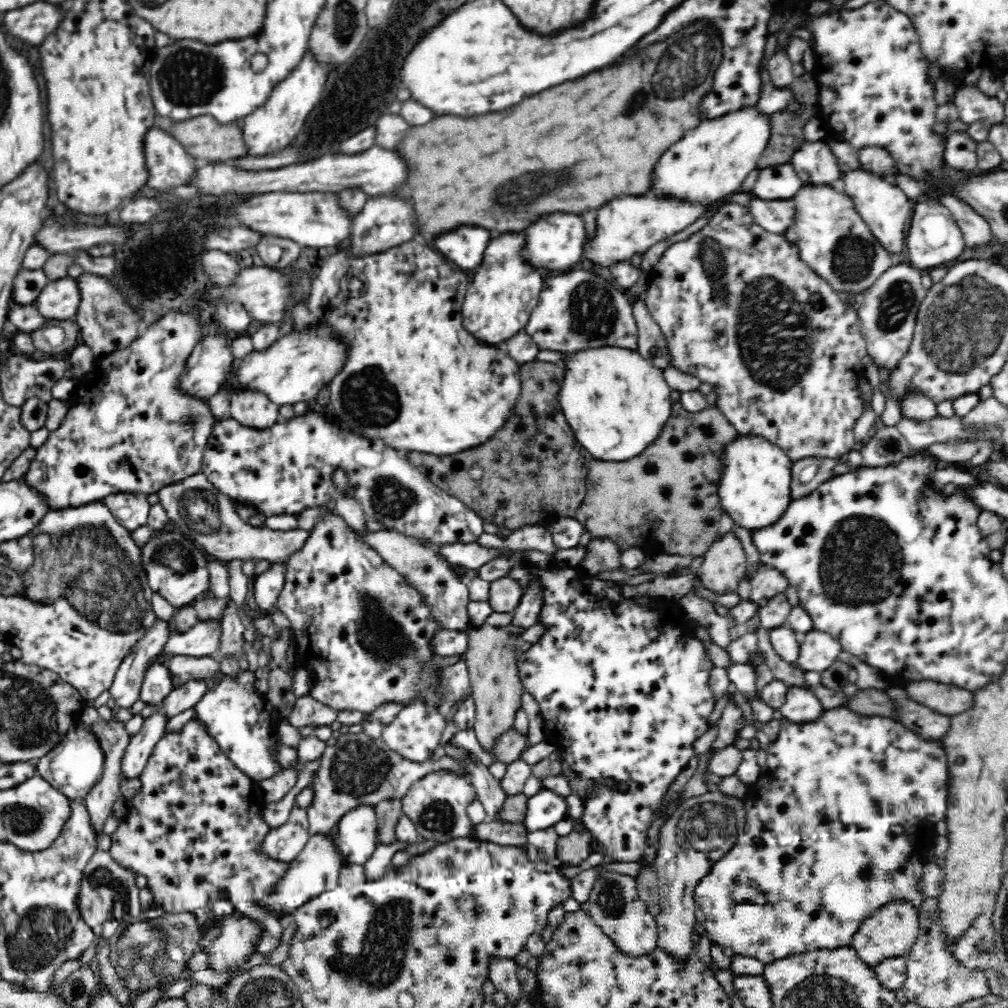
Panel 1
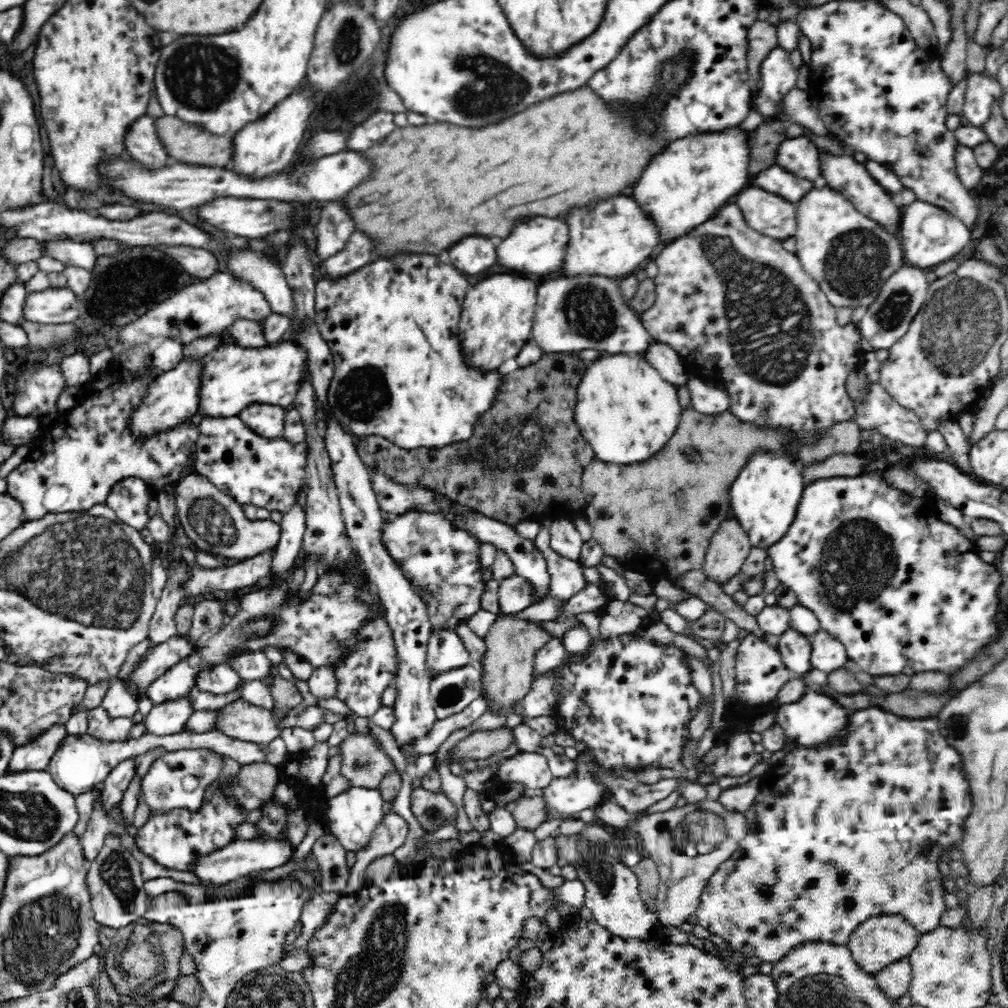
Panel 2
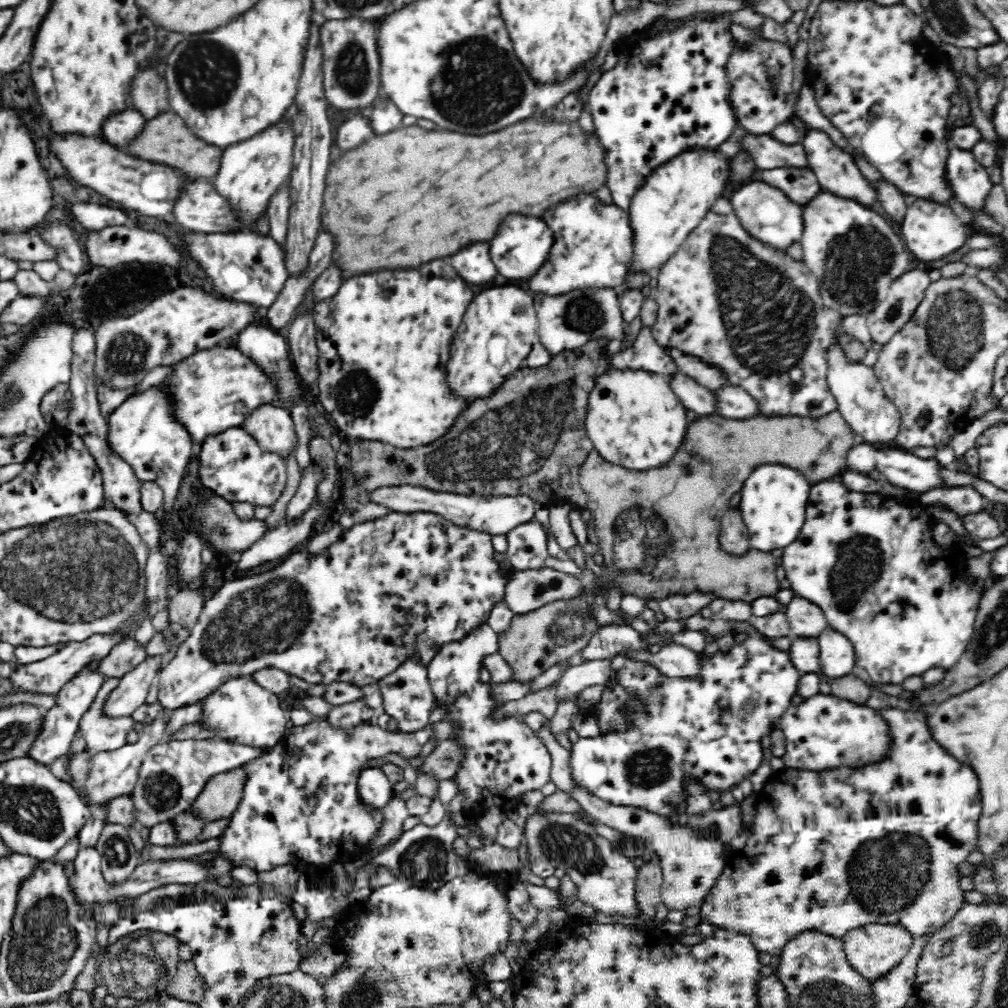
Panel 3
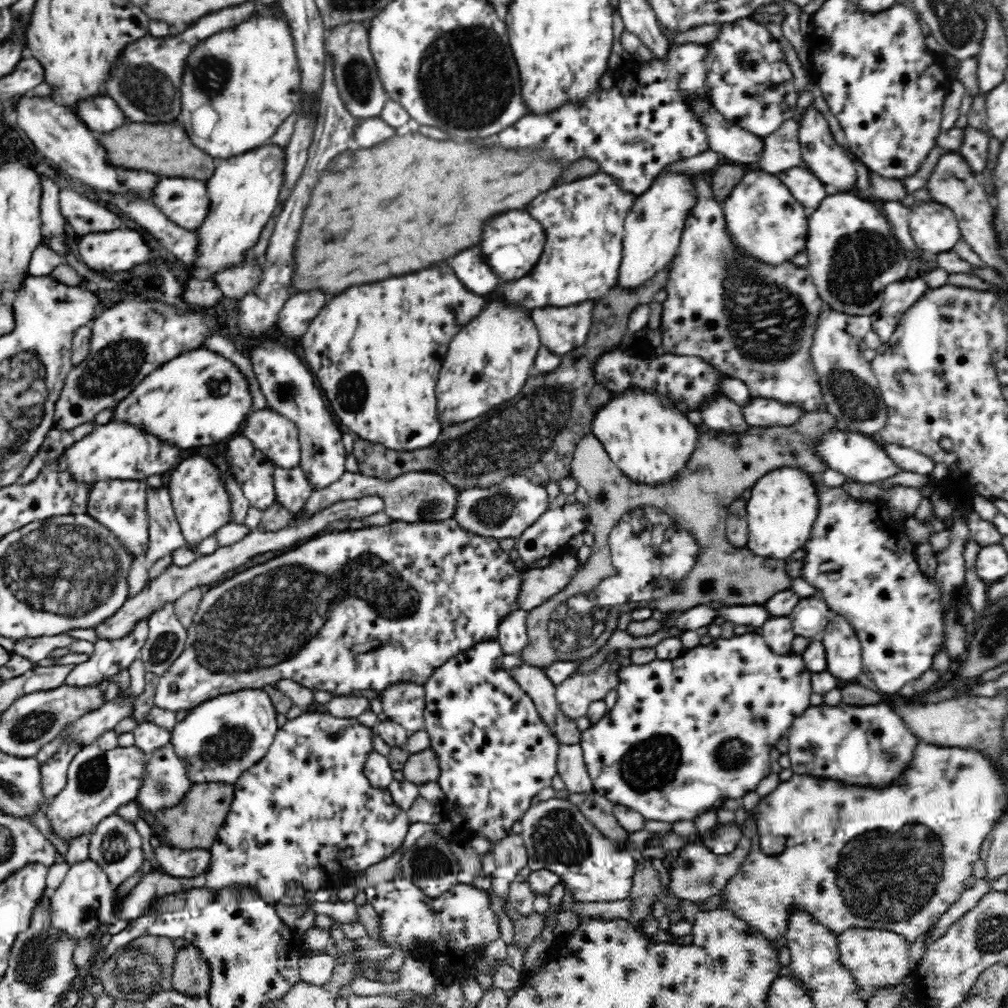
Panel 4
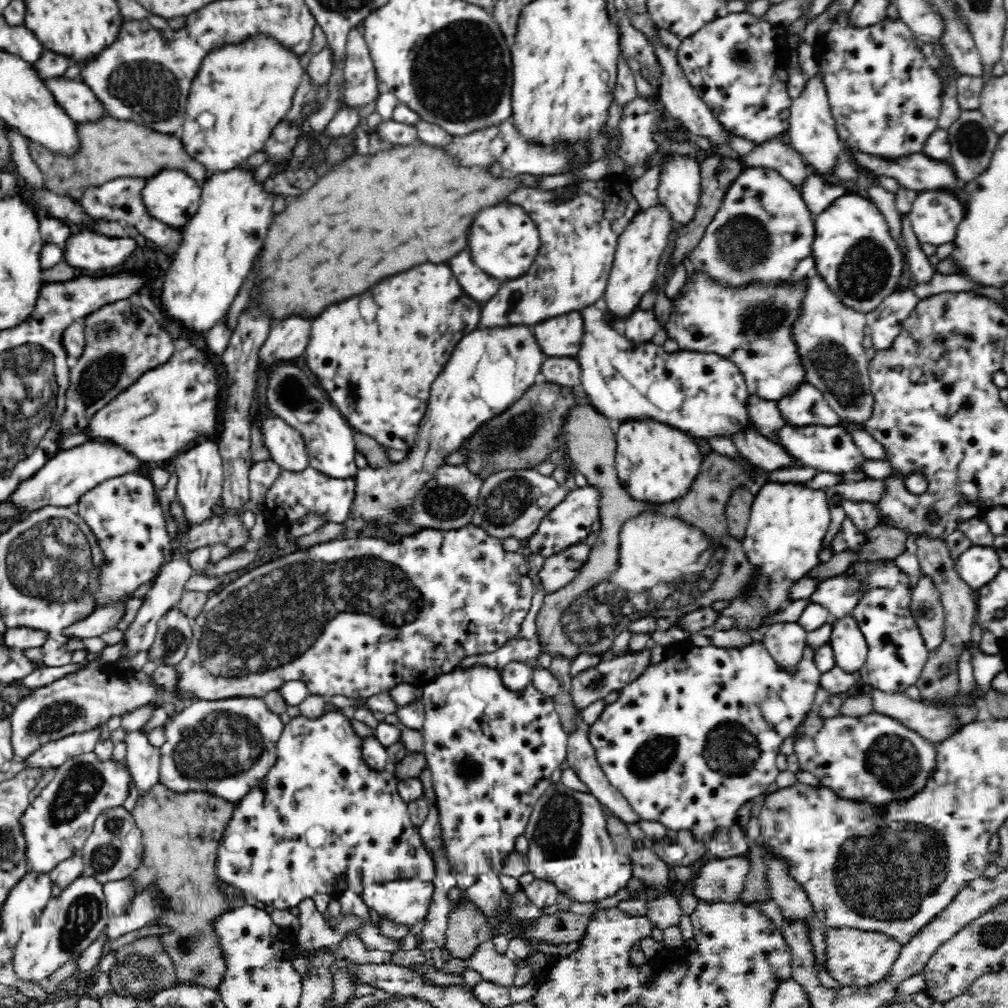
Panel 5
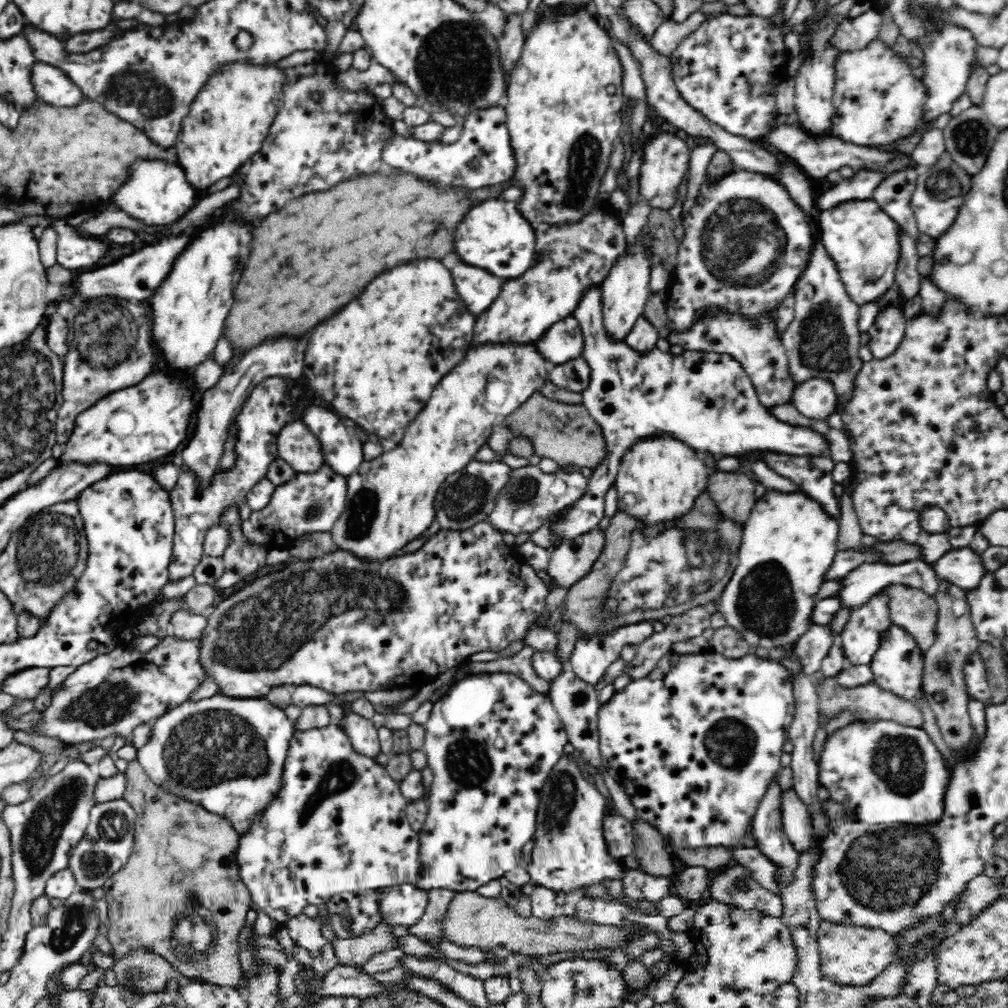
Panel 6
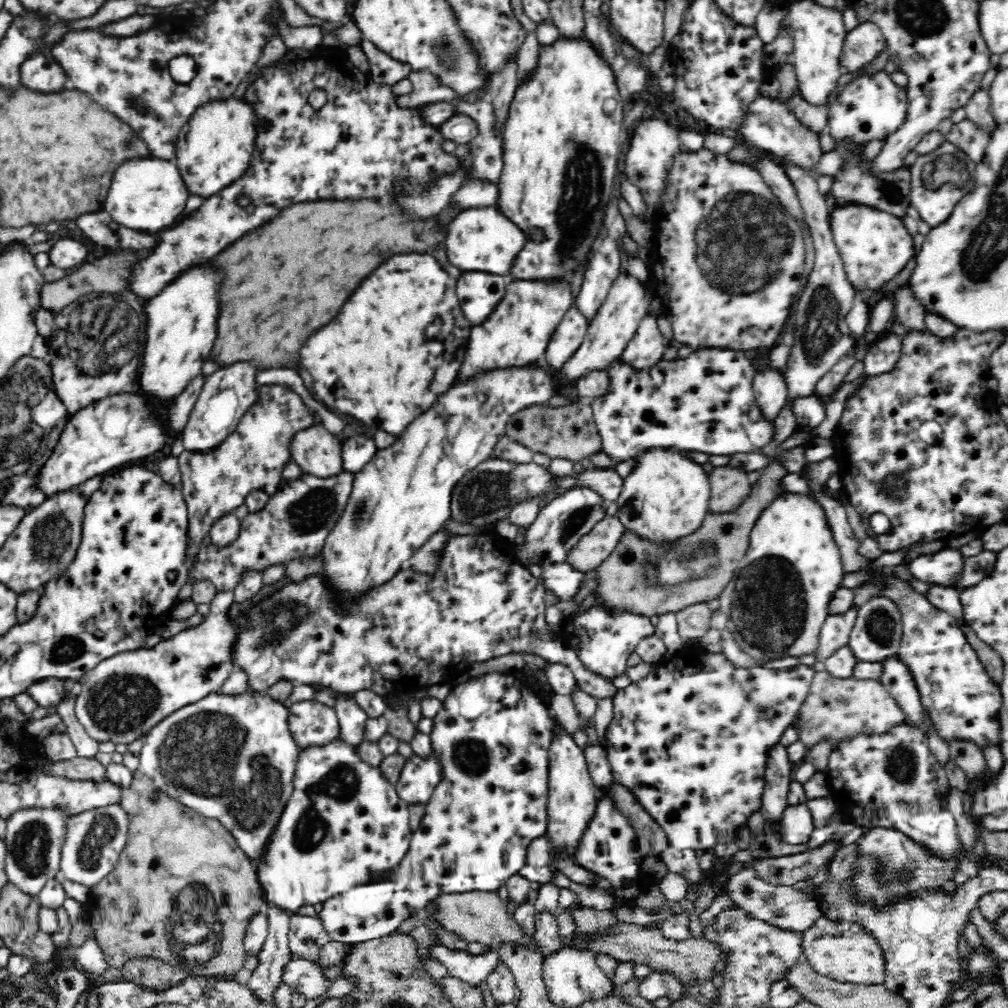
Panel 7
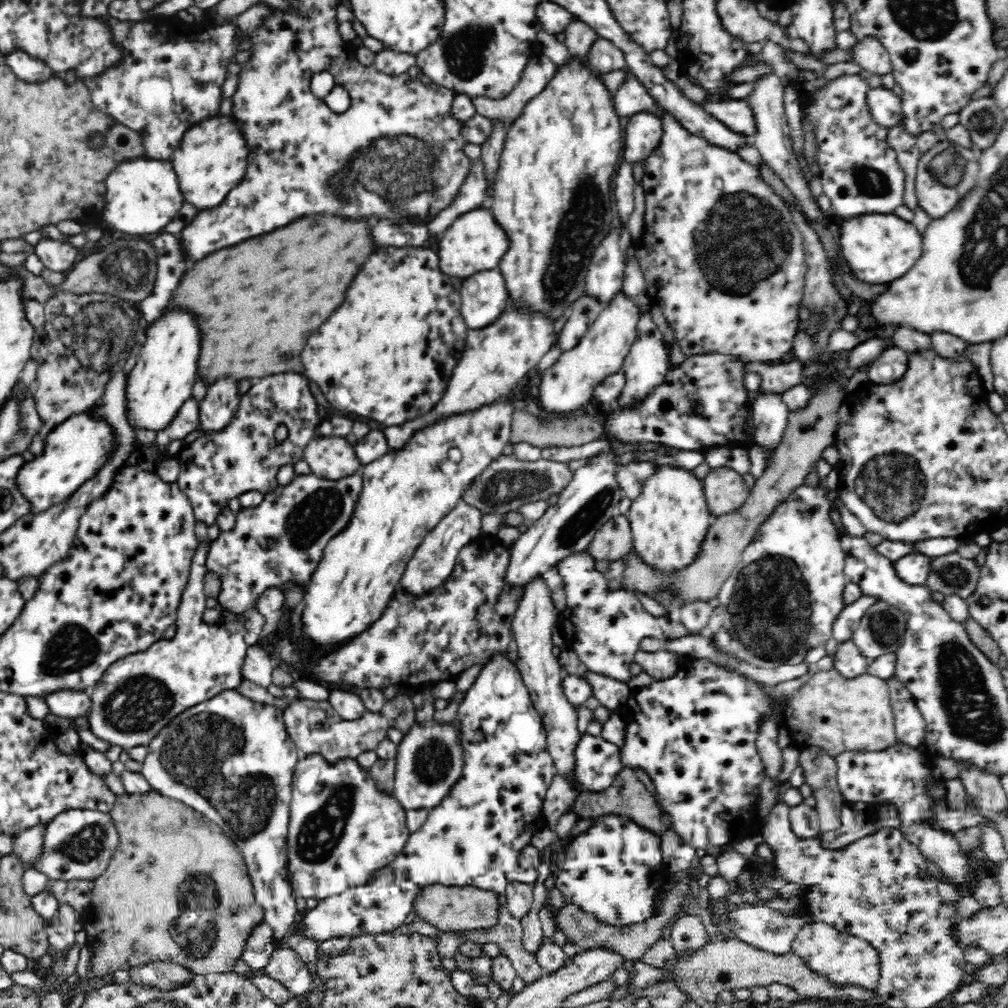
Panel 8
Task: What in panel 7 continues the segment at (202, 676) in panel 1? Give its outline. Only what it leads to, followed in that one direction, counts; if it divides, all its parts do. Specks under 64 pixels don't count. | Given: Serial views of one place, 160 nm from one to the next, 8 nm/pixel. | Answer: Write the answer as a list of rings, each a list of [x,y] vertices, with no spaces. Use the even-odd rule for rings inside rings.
[[[262,692],[210,694],[158,722],[143,739],[139,771],[166,796],[205,818],[216,819],[235,838],[238,848],[255,866],[262,866],[274,830],[293,793],[296,762],[301,753],[289,730],[289,709]]]

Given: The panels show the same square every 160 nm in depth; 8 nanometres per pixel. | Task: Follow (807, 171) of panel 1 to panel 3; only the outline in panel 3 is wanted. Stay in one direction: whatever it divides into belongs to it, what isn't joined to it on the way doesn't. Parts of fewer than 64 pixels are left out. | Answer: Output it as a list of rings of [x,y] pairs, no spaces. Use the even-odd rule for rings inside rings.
[[[746,132],[739,140],[740,150],[754,161],[756,169],[770,170],[780,167],[804,168],[806,155],[801,143],[786,146],[774,140],[770,134],[755,135]]]

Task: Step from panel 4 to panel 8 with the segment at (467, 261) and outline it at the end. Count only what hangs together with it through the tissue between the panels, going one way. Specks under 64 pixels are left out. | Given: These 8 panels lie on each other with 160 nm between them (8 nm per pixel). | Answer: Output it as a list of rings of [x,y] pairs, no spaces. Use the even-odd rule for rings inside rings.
[[[496,269],[484,270],[464,284],[462,316],[468,328],[486,329],[490,324],[494,325],[500,314],[504,313],[508,304],[508,294],[502,278],[502,274],[498,274]]]

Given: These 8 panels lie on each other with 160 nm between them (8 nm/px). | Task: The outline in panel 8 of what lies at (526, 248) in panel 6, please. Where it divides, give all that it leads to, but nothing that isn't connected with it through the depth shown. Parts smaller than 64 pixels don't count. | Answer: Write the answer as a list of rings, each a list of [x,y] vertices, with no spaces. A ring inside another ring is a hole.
[[[474,209],[466,212],[454,220],[454,224],[444,232],[438,242],[438,258],[440,268],[444,274],[452,278],[468,278],[480,270],[498,268],[498,262],[502,254],[508,248],[506,234],[500,230],[500,226],[494,222],[489,209]]]

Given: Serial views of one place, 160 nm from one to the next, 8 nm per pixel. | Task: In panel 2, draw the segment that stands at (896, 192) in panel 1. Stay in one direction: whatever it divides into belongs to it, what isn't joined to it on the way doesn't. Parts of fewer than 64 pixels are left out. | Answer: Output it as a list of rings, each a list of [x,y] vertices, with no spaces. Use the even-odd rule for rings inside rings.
[[[819,149],[820,156],[820,179],[821,184],[832,188],[832,190],[839,192],[842,196],[846,196],[848,201],[862,212],[864,215],[868,215],[873,220],[880,222],[883,226],[888,227],[890,230],[897,232],[899,228],[899,222],[901,219],[901,212],[899,208],[894,206],[892,198],[876,184],[874,177],[867,171],[867,168],[862,166],[862,161],[856,160],[854,156],[836,156],[828,150]]]

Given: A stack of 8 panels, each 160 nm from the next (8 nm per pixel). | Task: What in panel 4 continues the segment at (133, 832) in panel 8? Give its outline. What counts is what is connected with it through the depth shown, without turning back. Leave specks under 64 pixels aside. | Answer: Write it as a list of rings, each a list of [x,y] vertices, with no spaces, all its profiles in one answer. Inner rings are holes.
[[[206,782],[206,784],[190,785],[181,796],[180,802],[172,808],[160,808],[152,814],[158,834],[153,834],[154,841],[174,850],[207,850],[217,841],[218,832],[228,817],[234,798],[234,786]],[[193,943],[176,950],[173,962],[172,986],[188,995],[208,995],[212,984],[212,967]]]

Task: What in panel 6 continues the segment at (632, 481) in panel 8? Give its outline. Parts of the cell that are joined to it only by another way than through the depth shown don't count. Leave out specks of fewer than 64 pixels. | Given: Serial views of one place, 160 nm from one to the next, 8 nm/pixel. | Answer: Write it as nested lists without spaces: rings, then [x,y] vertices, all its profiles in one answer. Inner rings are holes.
[[[526,466],[513,470],[508,486],[498,494],[494,512],[487,521],[500,530],[517,535],[522,532],[534,532],[540,528],[542,521],[549,514],[574,505],[584,494],[588,494],[590,477],[581,472],[557,471],[545,474],[538,466]]]

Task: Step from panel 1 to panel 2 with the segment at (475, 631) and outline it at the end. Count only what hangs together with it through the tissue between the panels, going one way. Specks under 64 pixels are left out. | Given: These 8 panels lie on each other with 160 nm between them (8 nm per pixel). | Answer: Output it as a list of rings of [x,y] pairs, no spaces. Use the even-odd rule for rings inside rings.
[[[503,615],[496,619],[490,627],[490,632],[484,642],[488,647],[483,672],[483,694],[487,694],[493,700],[491,711],[512,709],[521,703],[522,698],[529,694],[533,684],[534,672],[536,672],[536,654],[538,650],[546,648],[548,642],[552,642],[554,635],[543,626],[543,623],[532,622],[528,619],[516,617],[516,615]]]

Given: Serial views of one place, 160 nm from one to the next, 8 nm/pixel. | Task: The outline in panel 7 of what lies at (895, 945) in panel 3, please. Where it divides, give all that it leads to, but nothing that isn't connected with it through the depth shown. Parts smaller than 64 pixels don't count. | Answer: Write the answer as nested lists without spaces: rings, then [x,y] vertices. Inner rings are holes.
[[[822,916],[814,926],[801,933],[802,958],[817,970],[818,973],[831,979],[863,985],[883,984],[885,962],[883,951],[867,932],[851,922],[834,922]]]

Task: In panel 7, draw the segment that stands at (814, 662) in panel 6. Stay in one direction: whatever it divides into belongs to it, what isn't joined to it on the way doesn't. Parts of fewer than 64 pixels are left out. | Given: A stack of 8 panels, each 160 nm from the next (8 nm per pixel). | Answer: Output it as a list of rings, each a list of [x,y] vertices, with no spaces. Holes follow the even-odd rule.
[[[858,605],[840,614],[831,614],[826,618],[820,634],[820,648],[814,654],[816,660],[824,660],[838,647],[847,645],[850,632],[854,630],[856,618],[858,618]],[[701,652],[696,657],[688,659],[677,659],[669,656],[660,663],[655,672],[640,681],[631,683],[626,688],[620,689],[613,699],[614,717],[608,724],[606,731],[607,744],[605,745],[610,766],[613,770],[613,782],[622,783],[632,793],[636,794],[645,810],[664,829],[670,847],[676,850],[704,850],[706,854],[715,854],[715,858],[727,858],[722,859],[722,868],[719,869],[719,872],[725,871],[731,863],[734,863],[734,854],[741,849],[735,839],[735,833],[738,832],[740,827],[747,824],[747,820],[754,813],[761,809],[767,751],[776,742],[780,742],[780,736],[784,734],[786,728],[795,724],[800,708],[809,694],[810,684],[813,682],[815,674],[816,672],[812,670],[811,666],[801,665],[800,663],[780,670],[768,669],[763,667],[762,663],[754,669],[742,669],[735,667],[726,656],[718,653]]]

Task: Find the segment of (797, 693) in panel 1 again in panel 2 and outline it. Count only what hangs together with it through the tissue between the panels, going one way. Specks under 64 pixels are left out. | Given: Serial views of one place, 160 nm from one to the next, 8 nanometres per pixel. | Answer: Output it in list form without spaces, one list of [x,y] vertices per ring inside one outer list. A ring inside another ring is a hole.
[[[810,690],[801,700],[786,705],[780,705],[775,716],[775,722],[784,730],[788,748],[778,750],[771,755],[771,762],[780,762],[788,758],[790,750],[818,749],[836,745],[840,747],[850,736],[850,717],[852,712],[846,709],[838,700],[826,692]]]

